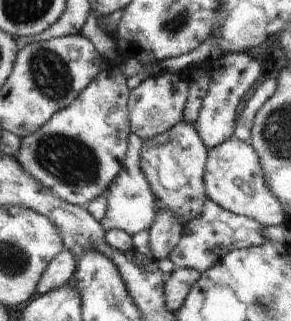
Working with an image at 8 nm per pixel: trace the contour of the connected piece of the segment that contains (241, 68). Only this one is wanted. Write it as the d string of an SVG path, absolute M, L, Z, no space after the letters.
M229 52L222 54L217 60L208 61L211 65L211 85L207 89L197 122L194 124L208 150L215 149L227 139L234 137L234 129L238 121L237 107L241 103L241 98L261 77L259 63L249 55L251 52Z

